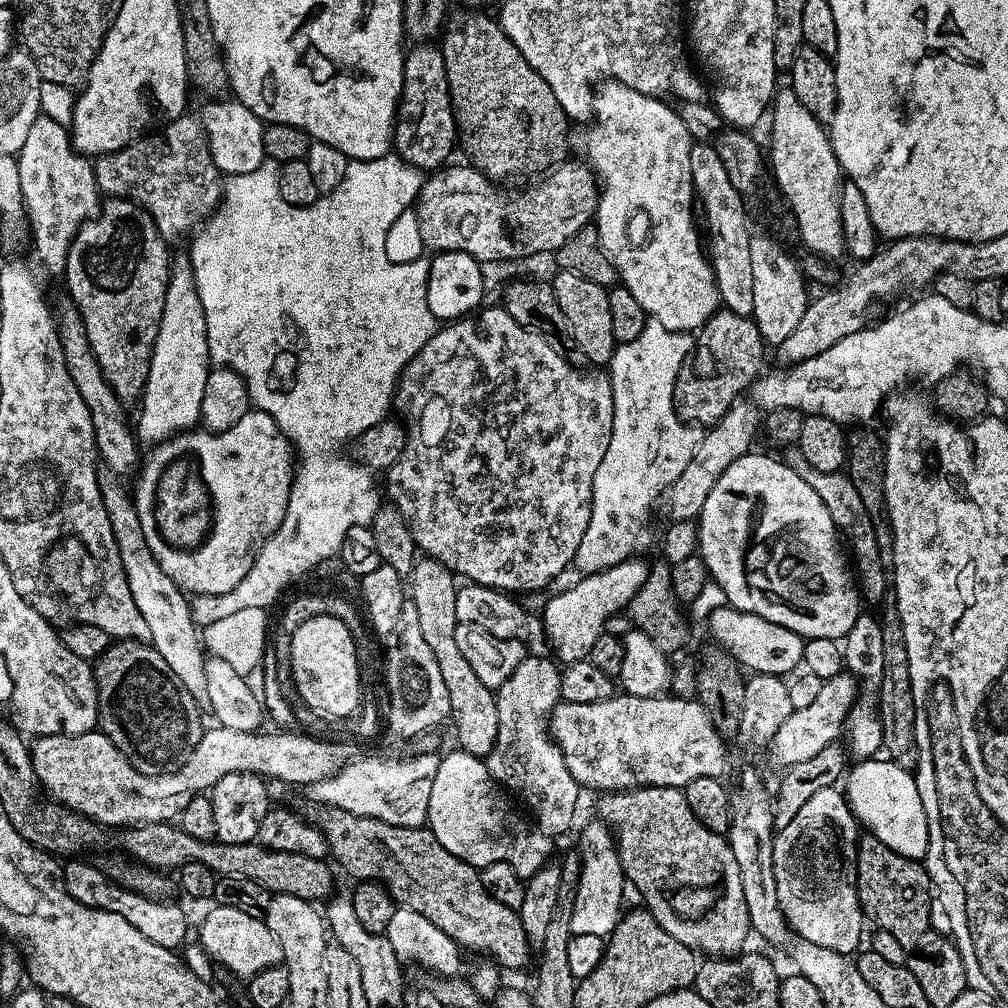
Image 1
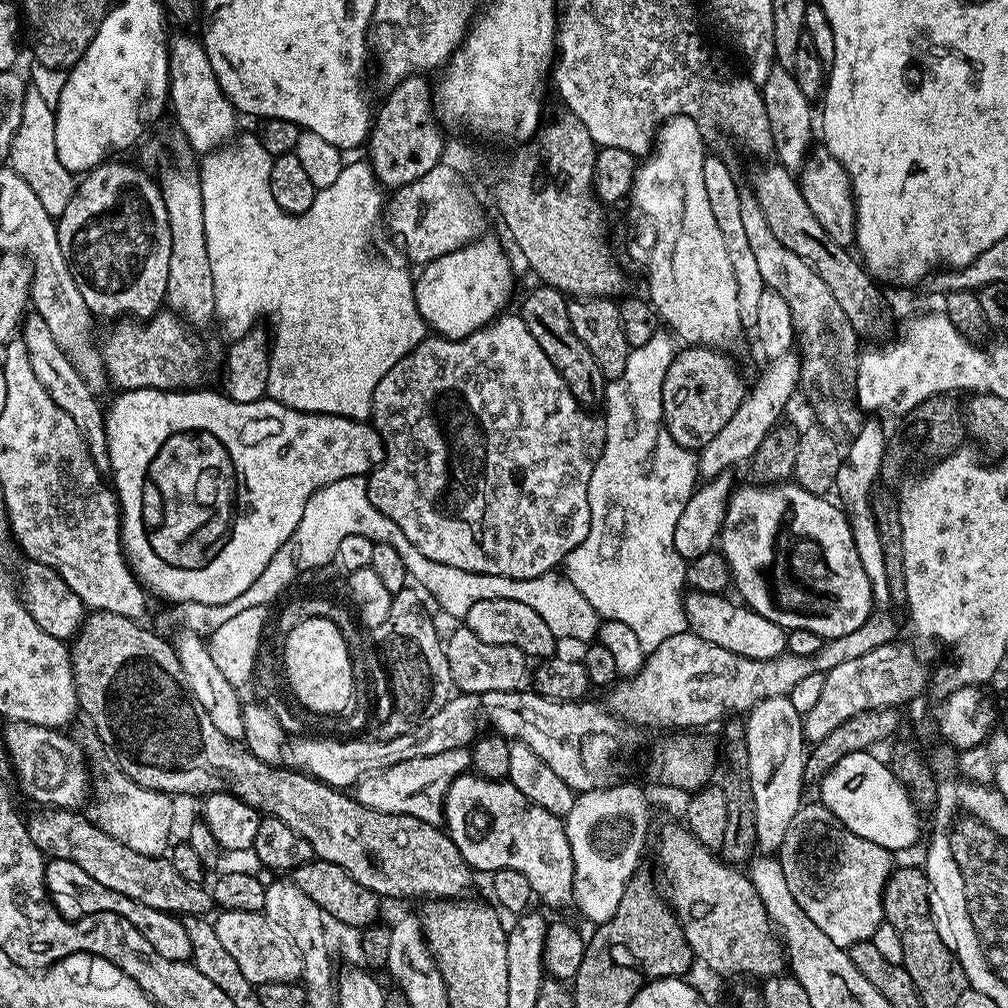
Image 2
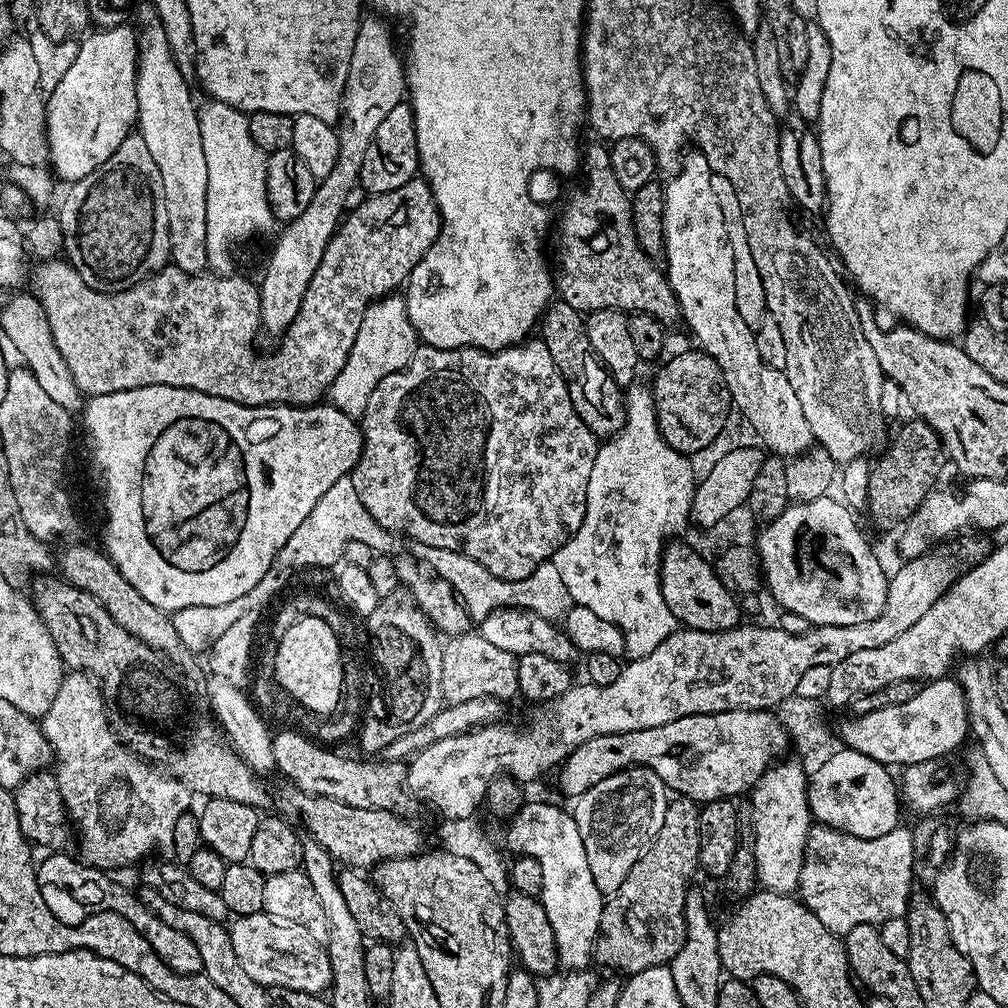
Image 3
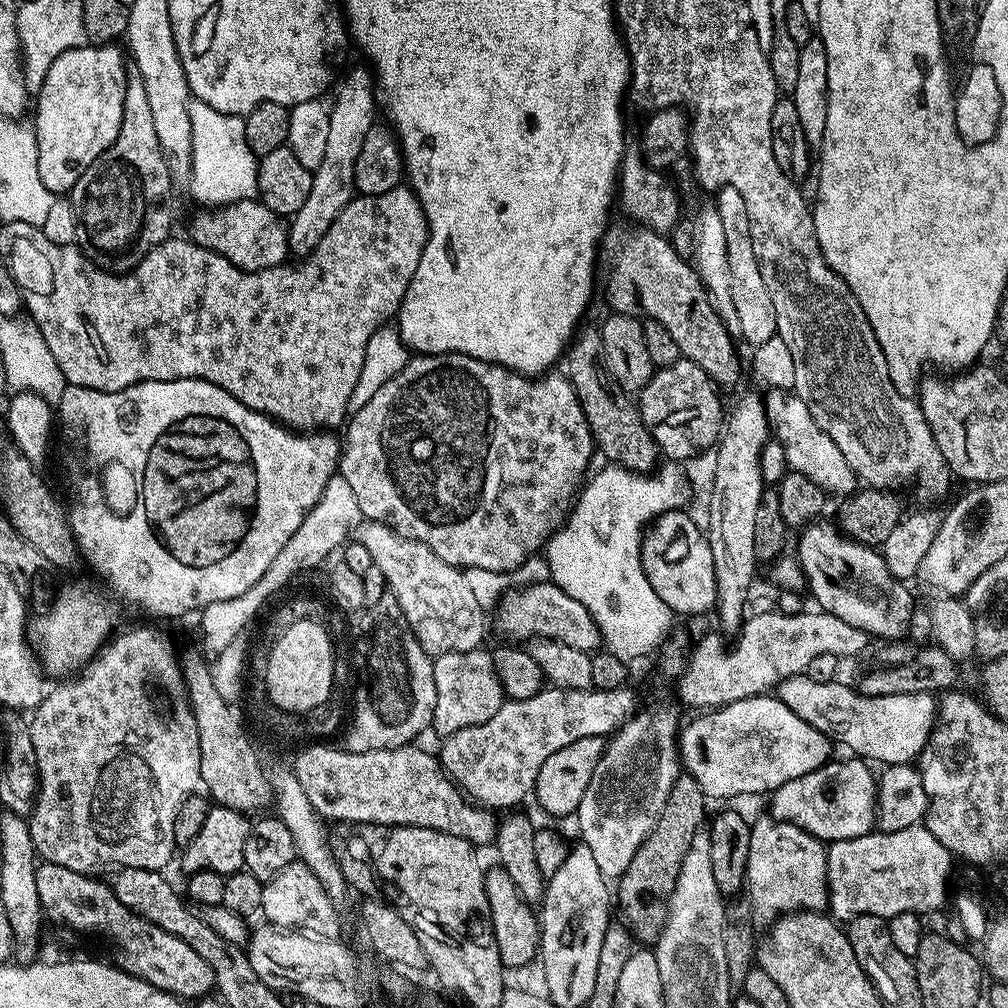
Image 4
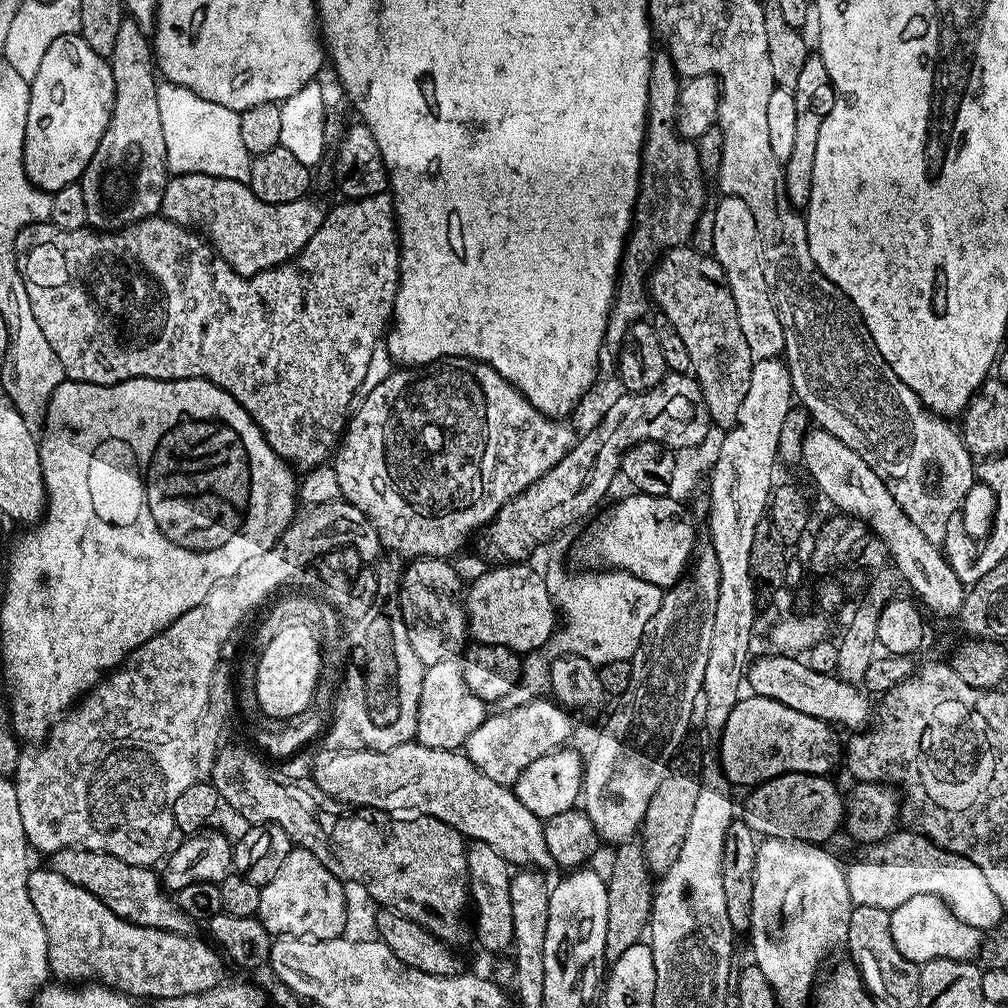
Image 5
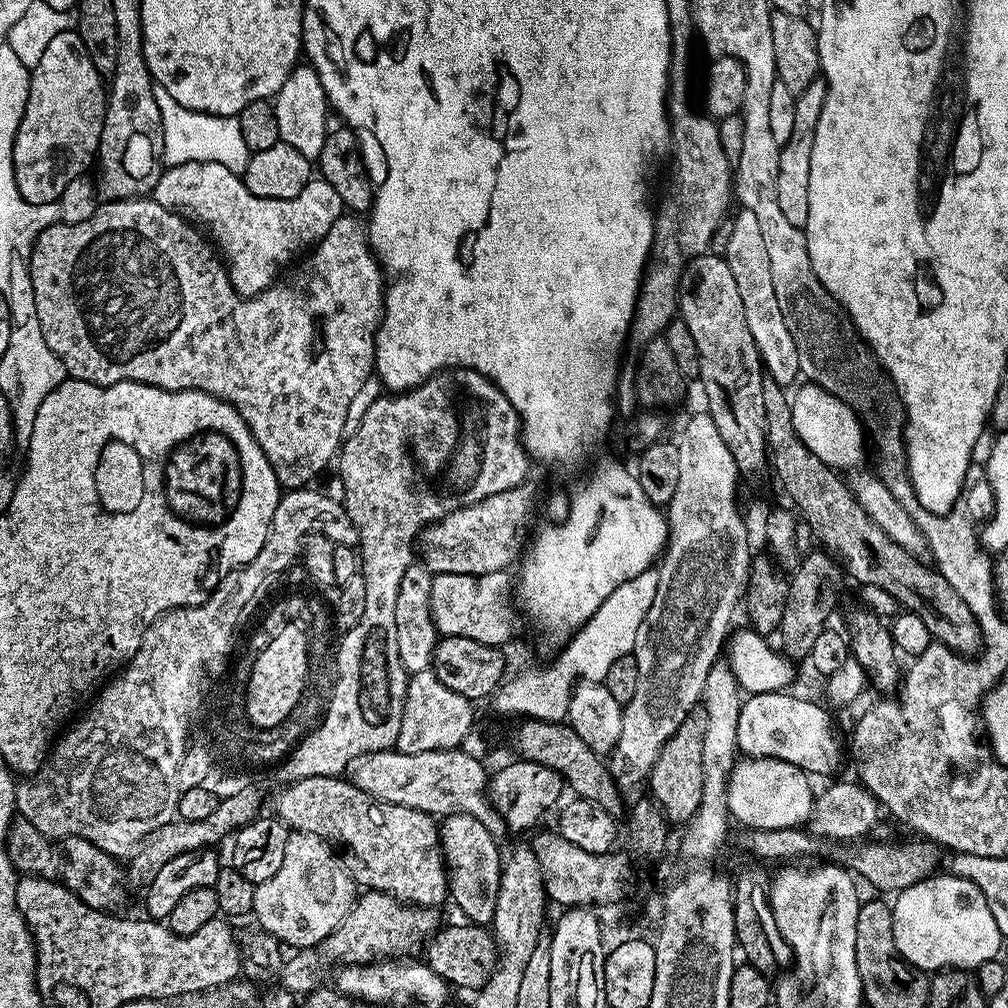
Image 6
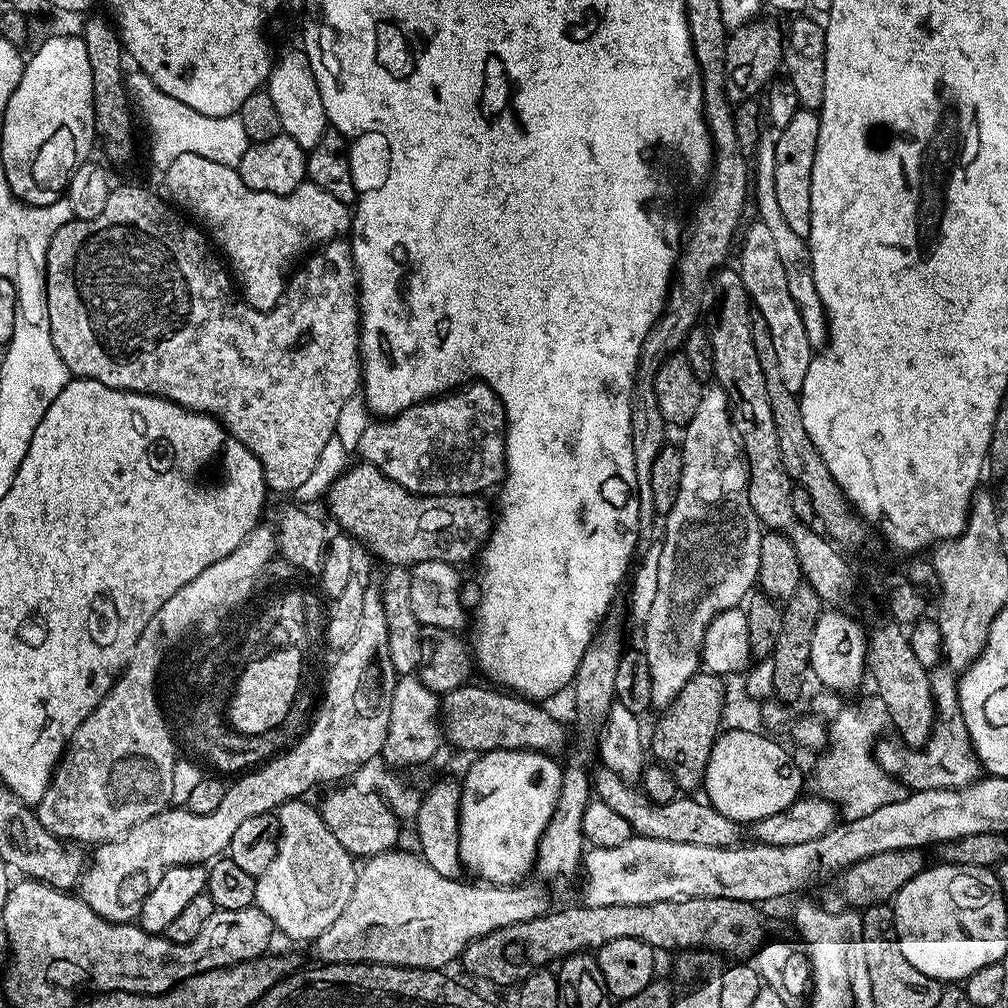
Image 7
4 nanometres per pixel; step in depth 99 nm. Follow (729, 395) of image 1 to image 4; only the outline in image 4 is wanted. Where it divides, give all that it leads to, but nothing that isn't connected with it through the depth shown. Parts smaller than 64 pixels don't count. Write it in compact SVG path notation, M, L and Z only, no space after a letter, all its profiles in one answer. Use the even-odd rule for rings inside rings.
M681 358L669 368L653 371L650 382L646 382L644 389L638 393L638 411L656 447L665 457L668 456L669 461L686 461L711 449L719 441L726 420L719 394L718 385L708 377L706 370L689 360Z

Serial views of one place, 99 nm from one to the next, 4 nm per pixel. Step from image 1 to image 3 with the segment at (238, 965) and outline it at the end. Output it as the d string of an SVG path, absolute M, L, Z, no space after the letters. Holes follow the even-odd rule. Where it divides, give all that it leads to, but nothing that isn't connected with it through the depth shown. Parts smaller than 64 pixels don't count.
M265 911L235 917L230 924L234 954L238 954L238 962L245 968L246 974L267 989L281 987L323 993L332 982L330 958L304 928L307 927L303 923L271 916Z

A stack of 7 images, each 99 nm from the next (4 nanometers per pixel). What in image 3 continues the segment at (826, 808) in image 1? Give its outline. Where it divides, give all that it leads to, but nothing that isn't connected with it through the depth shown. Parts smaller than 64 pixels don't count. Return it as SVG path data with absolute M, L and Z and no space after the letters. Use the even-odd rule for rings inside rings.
M813 823L804 843L804 858L800 861L799 899L826 926L826 930L837 934L847 934L854 926L863 924L881 925L890 918L904 916L914 895L913 868L915 866L914 832L905 826L897 826L890 834L880 838L858 838L842 828L832 828L829 824Z

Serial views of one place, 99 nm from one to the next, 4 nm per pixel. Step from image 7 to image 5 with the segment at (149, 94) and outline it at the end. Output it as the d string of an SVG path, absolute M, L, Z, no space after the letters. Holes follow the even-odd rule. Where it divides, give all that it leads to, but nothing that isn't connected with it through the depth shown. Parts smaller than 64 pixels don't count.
M157 83L158 114L162 114L162 134L166 138L166 162L172 176L182 174L206 174L227 180L247 182L250 178L253 156L242 146L242 130L240 129L240 113L226 106L218 106L218 102L206 102L198 94L186 90L177 84Z

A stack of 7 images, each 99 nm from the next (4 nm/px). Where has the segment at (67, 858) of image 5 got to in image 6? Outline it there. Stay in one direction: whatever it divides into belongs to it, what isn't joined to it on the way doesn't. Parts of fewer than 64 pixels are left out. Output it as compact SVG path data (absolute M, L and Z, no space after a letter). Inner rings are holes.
M16 818L8 830L8 857L17 873L55 880L91 908L116 910L124 900L126 876L122 868L116 865L119 864L117 857L106 854L86 838L66 836L57 843L52 837L43 836L37 828L30 826L30 822Z

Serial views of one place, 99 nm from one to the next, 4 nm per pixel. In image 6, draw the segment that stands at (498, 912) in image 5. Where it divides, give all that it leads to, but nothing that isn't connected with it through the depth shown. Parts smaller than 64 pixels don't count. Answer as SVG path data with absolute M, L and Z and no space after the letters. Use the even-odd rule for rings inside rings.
M455 812L443 817L439 821L440 847L444 850L444 863L448 870L448 890L451 903L460 907L460 912L465 921L481 926L491 925L494 912L498 906L498 888L500 886L500 870L502 867L502 855L500 848L496 845L497 837L486 830L478 818L474 818L465 812Z

